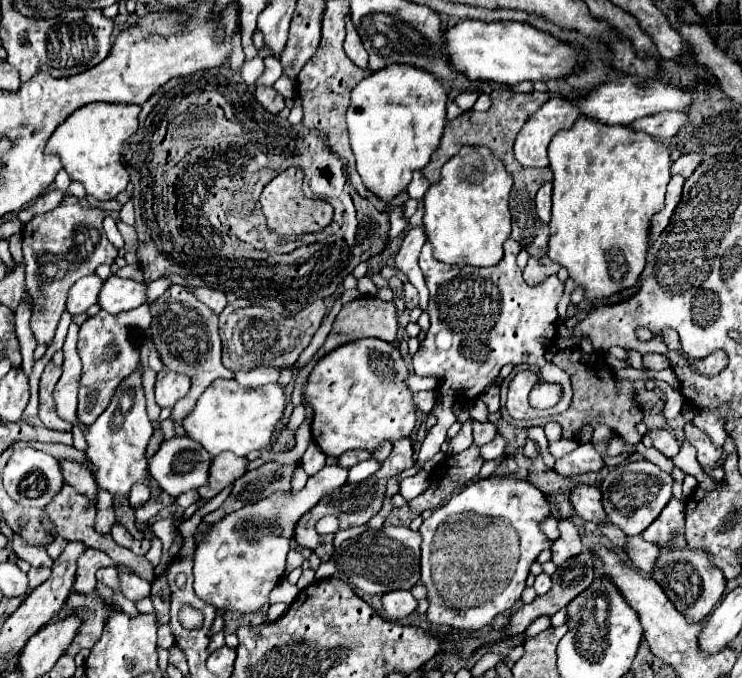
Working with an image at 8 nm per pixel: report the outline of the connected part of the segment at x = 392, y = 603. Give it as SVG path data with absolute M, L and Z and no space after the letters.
M391 591L383 595L383 607L391 619L403 619L417 609L417 599L411 591Z

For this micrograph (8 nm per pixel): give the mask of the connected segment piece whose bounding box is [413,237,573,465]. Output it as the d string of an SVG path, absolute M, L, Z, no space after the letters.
M515 239L505 241L505 257L491 267L455 267L445 265L433 257L431 243L425 243L419 255L419 267L425 275L431 299L429 299L429 317L431 327L427 331L421 349L413 357L413 371L417 375L435 375L441 385L437 389L437 403L433 415L437 415L437 425L427 433L421 451L419 463L423 465L435 453L441 451L443 441L447 439L447 429L457 421L453 405L471 403L479 393L499 375L505 365L535 365L541 371L557 369L557 383L563 387L563 395L555 405L555 413L563 413L571 403L571 381L563 369L545 361L545 351L557 337L557 303L563 295L563 283L557 277L549 277L537 287L529 287L523 281L521 269L515 263L519 253L519 243Z

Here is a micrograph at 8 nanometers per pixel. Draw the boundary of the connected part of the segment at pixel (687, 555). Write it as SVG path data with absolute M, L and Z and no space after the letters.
M671 547L669 551L661 549L661 557L655 563L655 571L651 573L651 577L663 587L669 601L689 619L689 623L701 623L715 609L717 601L725 591L725 577L717 567L711 565L709 555L705 551Z

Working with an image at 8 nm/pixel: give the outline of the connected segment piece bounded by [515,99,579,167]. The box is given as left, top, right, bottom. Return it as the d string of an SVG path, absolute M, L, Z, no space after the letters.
M549 99L519 131L515 157L523 167L549 167L547 147L555 133L571 129L579 117L577 103L569 99Z

